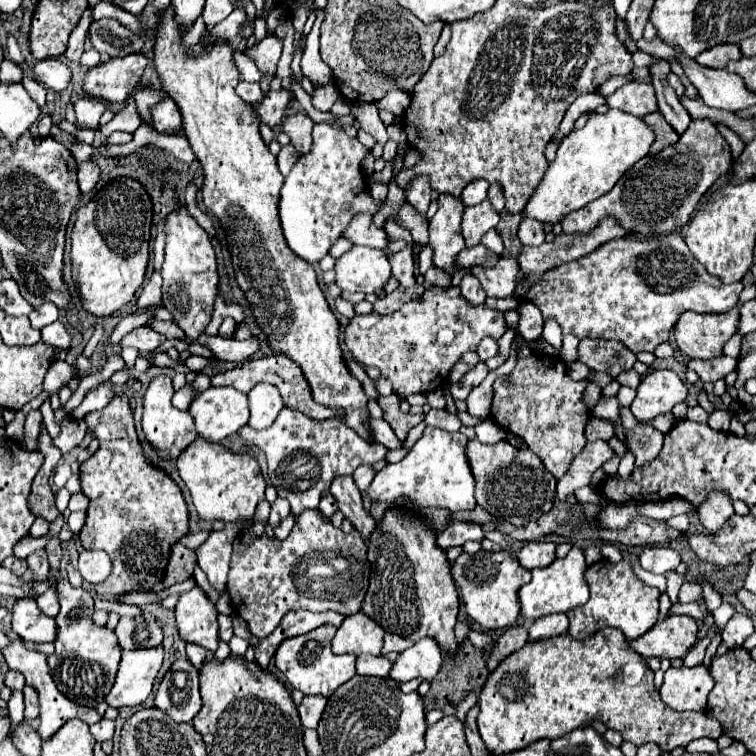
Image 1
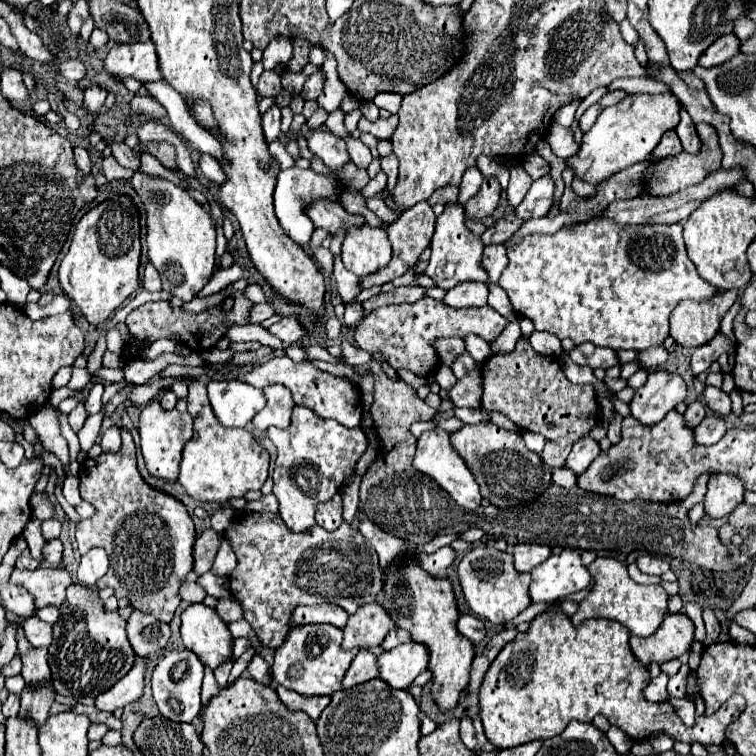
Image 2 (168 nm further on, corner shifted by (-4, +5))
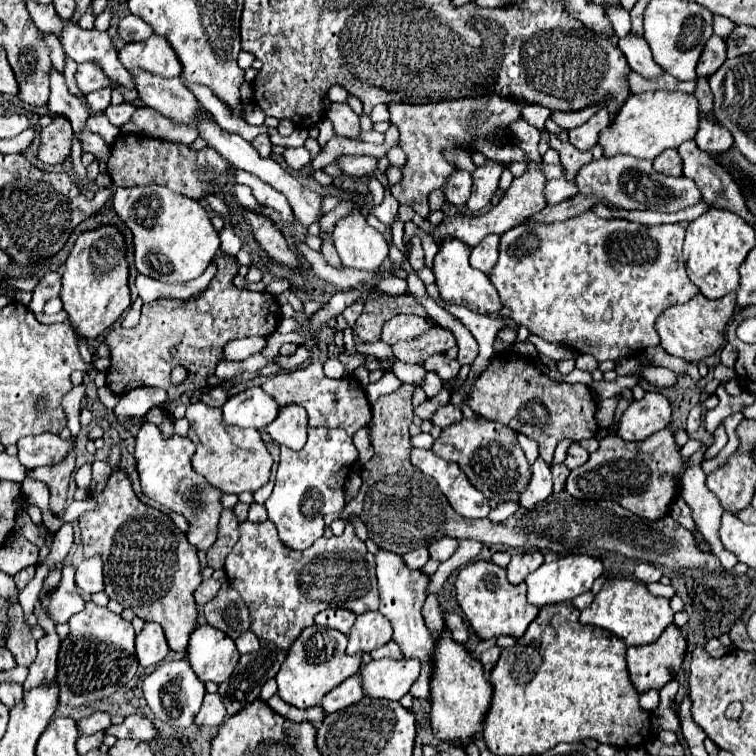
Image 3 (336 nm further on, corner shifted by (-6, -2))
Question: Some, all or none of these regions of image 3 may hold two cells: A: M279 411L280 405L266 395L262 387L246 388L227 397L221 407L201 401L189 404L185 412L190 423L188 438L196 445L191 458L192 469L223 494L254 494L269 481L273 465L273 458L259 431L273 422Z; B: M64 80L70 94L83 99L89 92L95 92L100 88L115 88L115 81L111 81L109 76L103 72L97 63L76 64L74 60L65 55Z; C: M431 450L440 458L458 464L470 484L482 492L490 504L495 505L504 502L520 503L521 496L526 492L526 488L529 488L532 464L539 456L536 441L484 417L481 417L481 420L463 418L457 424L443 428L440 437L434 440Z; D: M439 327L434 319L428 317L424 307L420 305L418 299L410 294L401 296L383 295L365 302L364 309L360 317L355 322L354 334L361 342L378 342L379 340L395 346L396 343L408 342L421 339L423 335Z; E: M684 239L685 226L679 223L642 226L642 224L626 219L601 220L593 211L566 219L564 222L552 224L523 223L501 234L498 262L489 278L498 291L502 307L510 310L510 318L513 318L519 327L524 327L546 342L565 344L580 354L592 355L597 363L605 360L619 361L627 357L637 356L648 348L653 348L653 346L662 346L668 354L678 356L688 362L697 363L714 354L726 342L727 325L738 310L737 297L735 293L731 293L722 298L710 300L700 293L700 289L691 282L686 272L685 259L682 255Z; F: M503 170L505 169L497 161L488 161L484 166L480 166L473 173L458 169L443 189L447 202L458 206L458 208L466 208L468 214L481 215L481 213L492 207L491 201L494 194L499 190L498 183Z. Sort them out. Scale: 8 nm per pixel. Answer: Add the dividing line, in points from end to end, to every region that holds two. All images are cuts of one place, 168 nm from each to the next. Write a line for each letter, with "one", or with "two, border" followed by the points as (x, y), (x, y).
A: two, border (221, 407), (221, 418), (225, 423), (231, 426), (253, 427), (259, 430)
B: two, border (78, 64), (74, 73), (74, 79), (76, 86), (84, 95)
C: two, border (517, 433), (515, 435), (517, 443), (531, 466)
D: two, border (427, 317), (413, 313), (397, 313), (381, 327), (380, 339)
E: two, border (699, 293), (684, 303), (671, 305), (656, 319), (654, 326), (659, 335), (659, 345)
F: two, border (471, 173), (472, 191), (467, 199), (466, 207)

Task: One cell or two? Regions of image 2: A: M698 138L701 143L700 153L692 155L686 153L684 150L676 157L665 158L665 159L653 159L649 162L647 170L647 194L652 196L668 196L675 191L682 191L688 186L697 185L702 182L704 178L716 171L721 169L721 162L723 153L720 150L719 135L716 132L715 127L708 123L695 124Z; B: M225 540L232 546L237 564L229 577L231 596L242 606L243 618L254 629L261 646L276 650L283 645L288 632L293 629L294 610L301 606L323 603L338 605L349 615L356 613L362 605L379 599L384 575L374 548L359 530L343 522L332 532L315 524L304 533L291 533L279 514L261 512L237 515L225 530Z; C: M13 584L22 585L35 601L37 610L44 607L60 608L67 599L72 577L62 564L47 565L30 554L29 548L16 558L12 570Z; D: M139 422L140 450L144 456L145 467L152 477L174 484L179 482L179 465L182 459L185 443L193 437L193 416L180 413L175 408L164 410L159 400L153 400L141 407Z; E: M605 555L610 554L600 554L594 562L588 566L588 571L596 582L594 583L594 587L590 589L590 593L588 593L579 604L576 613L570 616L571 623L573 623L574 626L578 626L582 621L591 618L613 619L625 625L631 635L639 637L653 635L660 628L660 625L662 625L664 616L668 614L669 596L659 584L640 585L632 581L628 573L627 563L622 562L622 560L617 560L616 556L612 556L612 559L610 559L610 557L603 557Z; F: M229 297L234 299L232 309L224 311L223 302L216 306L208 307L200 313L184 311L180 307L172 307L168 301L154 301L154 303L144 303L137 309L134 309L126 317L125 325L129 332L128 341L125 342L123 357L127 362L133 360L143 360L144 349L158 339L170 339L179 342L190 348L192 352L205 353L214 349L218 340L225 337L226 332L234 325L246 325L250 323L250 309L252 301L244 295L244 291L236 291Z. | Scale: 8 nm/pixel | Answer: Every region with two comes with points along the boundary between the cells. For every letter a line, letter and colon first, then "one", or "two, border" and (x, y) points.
A: one
B: one
C: two, border (42, 563), (35, 569), (15, 568)
D: one
E: one
F: one

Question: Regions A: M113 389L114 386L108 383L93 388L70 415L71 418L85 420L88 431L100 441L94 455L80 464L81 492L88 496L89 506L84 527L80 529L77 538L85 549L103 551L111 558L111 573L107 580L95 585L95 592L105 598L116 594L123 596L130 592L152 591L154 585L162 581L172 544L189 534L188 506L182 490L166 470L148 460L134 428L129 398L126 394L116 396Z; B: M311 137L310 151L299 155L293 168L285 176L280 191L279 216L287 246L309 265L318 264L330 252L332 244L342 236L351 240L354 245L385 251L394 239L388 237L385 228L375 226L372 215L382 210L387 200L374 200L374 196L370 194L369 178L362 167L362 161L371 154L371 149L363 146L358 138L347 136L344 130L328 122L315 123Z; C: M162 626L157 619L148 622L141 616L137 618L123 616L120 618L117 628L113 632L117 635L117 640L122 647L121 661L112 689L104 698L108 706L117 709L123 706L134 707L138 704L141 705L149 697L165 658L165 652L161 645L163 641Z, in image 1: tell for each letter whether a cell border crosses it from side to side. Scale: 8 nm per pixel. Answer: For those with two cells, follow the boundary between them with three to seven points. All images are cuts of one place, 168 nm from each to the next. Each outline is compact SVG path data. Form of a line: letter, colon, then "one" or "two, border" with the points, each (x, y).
A: two, border (115, 395), (102, 409), (90, 411), (82, 418)
B: two, border (371, 215), (368, 212), (356, 215), (348, 223), (343, 235)
C: two, border (160, 645), (151, 645), (136, 650), (122, 649)

